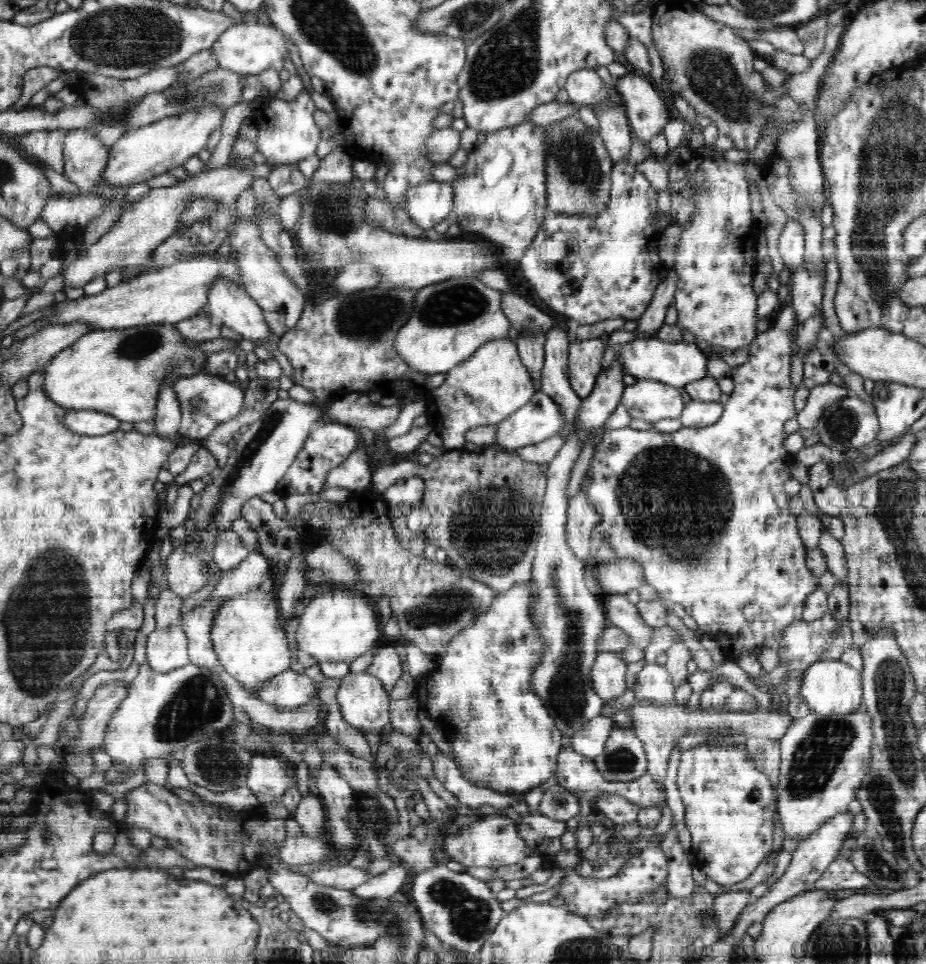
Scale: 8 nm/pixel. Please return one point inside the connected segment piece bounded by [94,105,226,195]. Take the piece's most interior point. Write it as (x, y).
(148, 151)

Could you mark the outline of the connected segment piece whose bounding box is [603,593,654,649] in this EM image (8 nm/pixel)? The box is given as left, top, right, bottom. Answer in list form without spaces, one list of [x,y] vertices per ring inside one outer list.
[[[626,593],[609,594],[603,604],[608,626],[617,627],[626,632],[634,647],[645,649],[651,643],[654,628],[644,623],[638,613],[638,606],[629,602]]]

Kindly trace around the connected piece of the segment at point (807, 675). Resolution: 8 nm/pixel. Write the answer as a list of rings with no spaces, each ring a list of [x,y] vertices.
[[[820,660],[804,670],[802,686],[799,687],[801,698],[808,703],[814,713],[821,716],[848,715],[861,708],[863,684],[861,672],[838,660]]]

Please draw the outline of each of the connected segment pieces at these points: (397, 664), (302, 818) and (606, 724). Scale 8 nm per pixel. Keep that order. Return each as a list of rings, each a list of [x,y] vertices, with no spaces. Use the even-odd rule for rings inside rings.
[[[384,645],[377,648],[374,660],[372,660],[372,664],[366,673],[380,679],[382,686],[390,694],[405,671],[396,648],[392,645]]]
[[[306,793],[302,796],[293,817],[301,827],[307,838],[319,838],[325,840],[320,829],[326,826],[326,809],[318,795]]]
[[[598,716],[586,721],[586,724],[571,737],[571,747],[588,759],[601,755],[610,730],[616,726],[610,718]]]

